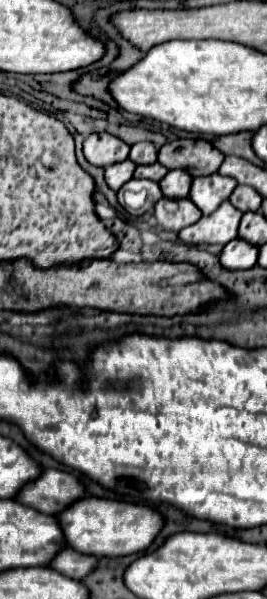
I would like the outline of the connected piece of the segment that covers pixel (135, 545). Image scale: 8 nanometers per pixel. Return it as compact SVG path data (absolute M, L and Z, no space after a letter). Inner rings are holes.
M95 496L75 502L57 518L61 522L69 546L93 556L129 556L143 552L153 544L153 540L165 526L163 514L153 506Z

